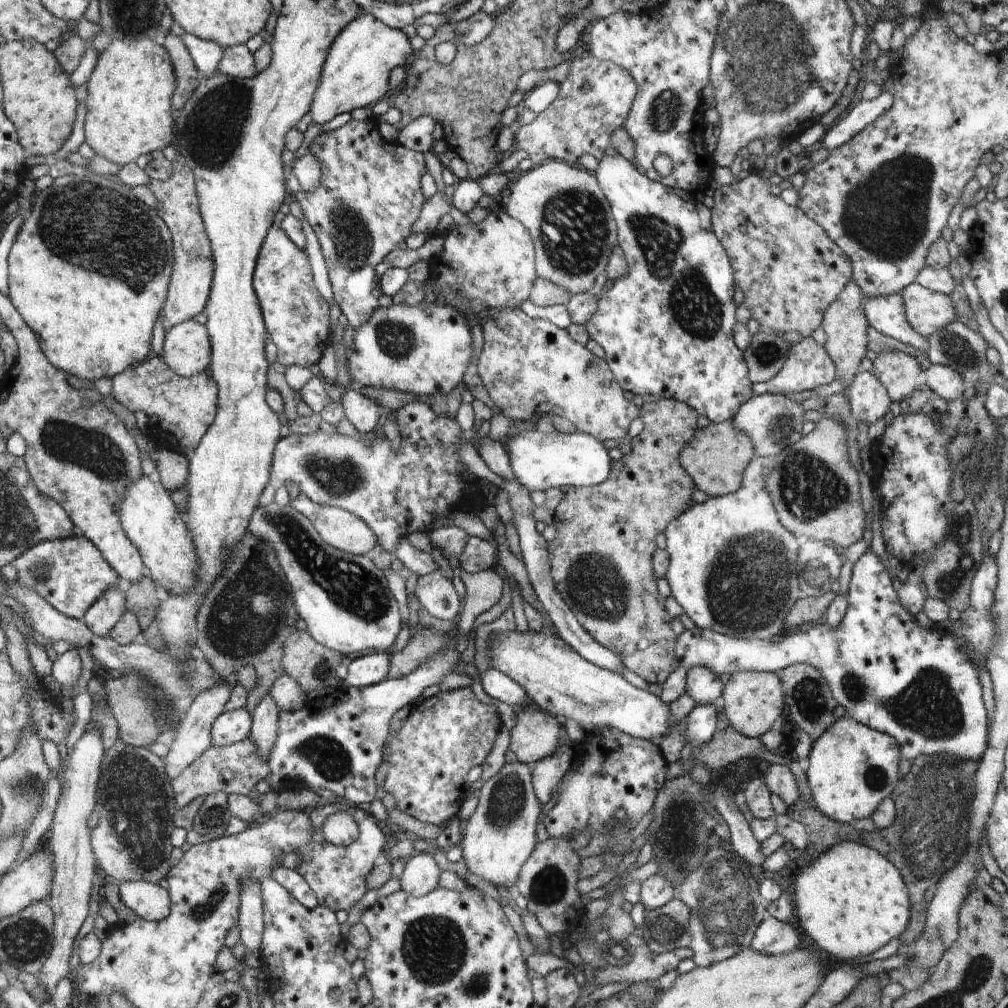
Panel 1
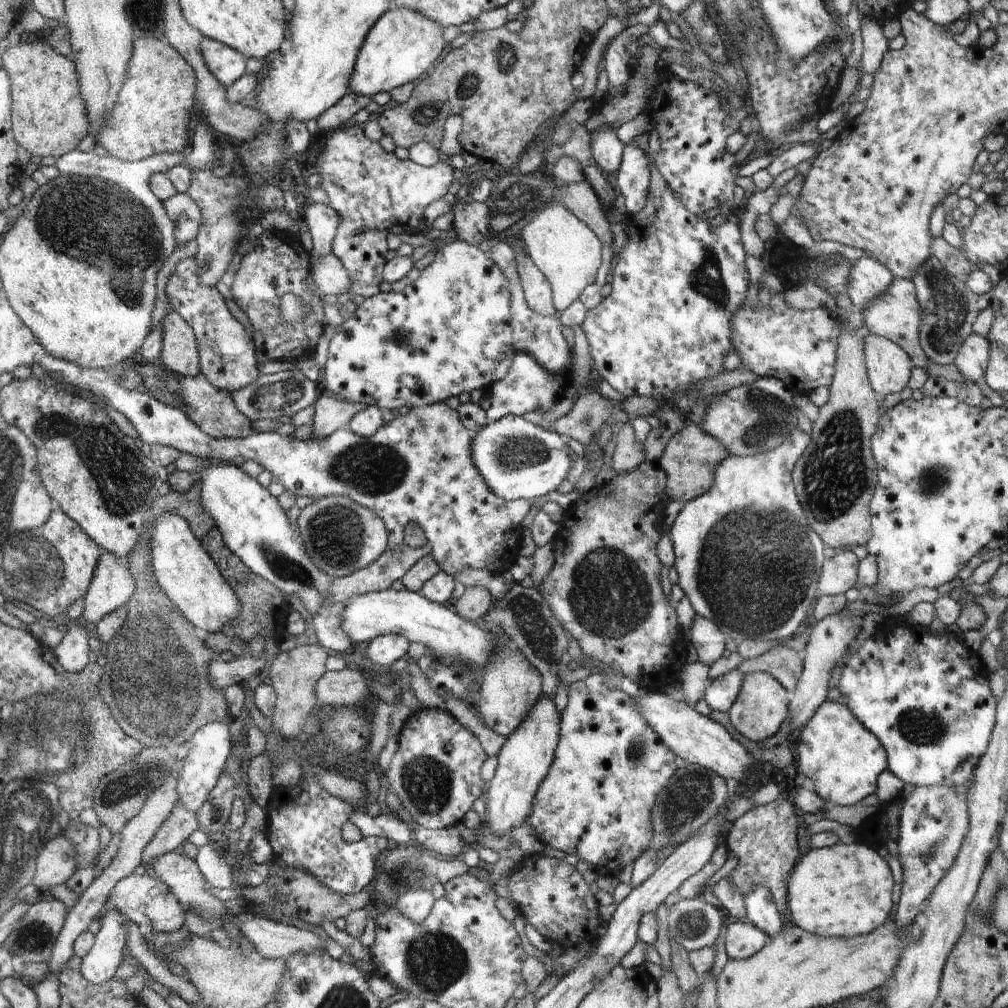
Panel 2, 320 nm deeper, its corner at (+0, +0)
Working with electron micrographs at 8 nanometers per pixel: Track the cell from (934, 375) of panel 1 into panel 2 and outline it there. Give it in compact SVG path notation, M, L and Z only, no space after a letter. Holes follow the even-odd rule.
M970 334L954 358L954 366L968 383L977 383L985 377L989 362L990 346L987 338Z

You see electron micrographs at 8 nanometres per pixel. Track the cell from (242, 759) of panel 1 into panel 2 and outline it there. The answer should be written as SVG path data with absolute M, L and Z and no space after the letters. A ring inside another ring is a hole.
M178 802L172 813L158 828L152 841L144 848L141 862L149 867L150 862L166 852L173 852L175 848L183 845L194 830L199 829L197 815L188 810L184 804Z

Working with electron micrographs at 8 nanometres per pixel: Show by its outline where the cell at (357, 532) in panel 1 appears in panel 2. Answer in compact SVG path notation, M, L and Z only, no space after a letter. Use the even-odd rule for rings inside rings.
M344 496L314 499L312 504L308 504L300 512L297 528L312 562L320 570L326 571L333 580L372 565L390 545L390 532L383 520L374 511Z

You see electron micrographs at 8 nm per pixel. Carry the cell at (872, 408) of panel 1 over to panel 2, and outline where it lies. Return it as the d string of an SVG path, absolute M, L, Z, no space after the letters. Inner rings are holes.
M876 334L863 337L865 366L870 386L879 402L908 385L912 360L894 342Z

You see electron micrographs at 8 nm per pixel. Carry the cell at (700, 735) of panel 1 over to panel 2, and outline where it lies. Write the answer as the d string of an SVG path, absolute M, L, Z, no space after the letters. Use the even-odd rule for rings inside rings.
M732 670L728 674L718 676L711 680L706 688L704 700L713 711L729 712L742 684L743 675L738 670Z

